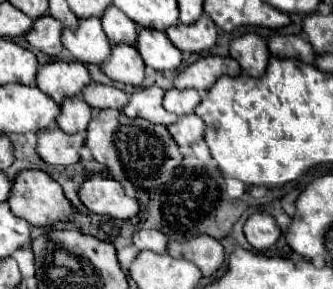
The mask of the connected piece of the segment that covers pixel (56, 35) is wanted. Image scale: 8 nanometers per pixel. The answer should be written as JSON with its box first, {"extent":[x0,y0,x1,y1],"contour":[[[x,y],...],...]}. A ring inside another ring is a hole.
{"extent":[26,16,64,58],"contour":[[[52,16],[38,18],[32,26],[32,30],[26,34],[26,40],[40,52],[56,58],[64,50],[62,44],[62,22],[54,20]]]}

